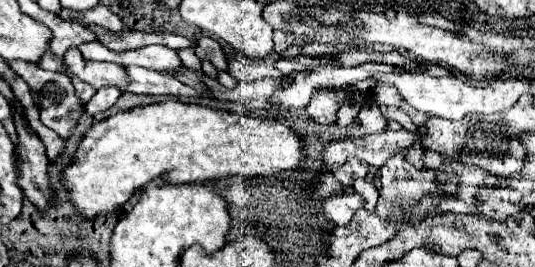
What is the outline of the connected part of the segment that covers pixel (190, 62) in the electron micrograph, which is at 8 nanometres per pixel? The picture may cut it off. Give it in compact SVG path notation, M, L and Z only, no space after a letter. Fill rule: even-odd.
M183 49L183 51L177 51L177 55L179 55L179 59L183 61L185 67L195 69L195 71L201 69L201 59L195 55L195 49Z

